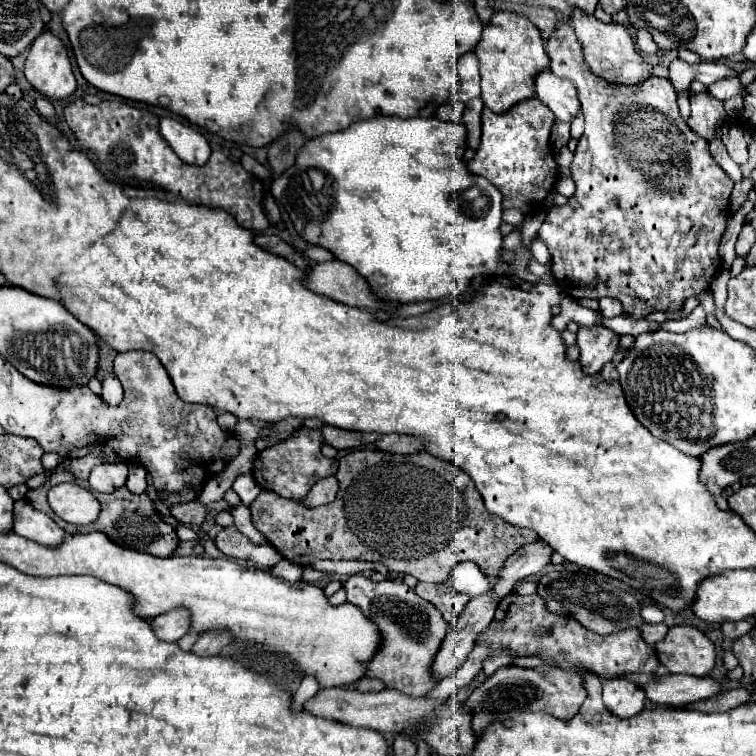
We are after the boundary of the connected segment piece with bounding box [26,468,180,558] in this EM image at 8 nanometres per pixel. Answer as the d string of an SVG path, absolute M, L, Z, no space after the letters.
M56 468L54 472L52 472L50 480L48 480L42 488L28 490L28 492L26 492L26 500L28 500L36 510L48 514L48 516L50 516L60 528L64 528L66 532L70 532L70 534L76 534L76 532L86 534L86 532L92 532L92 530L94 530L94 532L102 532L102 534L106 534L112 542L116 542L116 544L122 546L122 548L132 548L132 550L138 550L138 552L148 552L148 554L158 556L158 558L168 558L168 556L172 556L174 550L178 548L180 538L176 536L174 528L162 520L160 512L154 508L154 502L152 502L146 494L132 494L132 492L130 492L128 488L124 488L124 486L118 488L118 490L114 490L114 492L110 492L110 494L102 494L102 496L98 494L98 502L100 502L102 510L100 510L100 516L98 516L92 524L74 526L74 524L64 522L62 518L58 518L58 514L50 508L50 504L48 504L48 500L46 500L46 494L48 494L48 490L50 490L52 486L56 486L58 482L66 482L66 472L64 472L62 468Z

